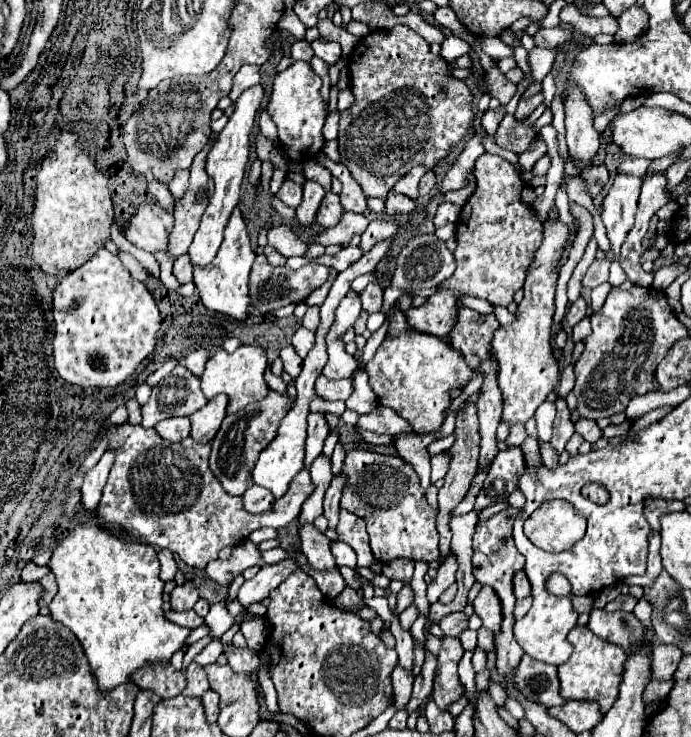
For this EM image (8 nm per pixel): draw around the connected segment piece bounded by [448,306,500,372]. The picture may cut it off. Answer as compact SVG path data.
M460 308L458 322L448 336L452 346L462 352L470 370L476 372L482 362L492 358L492 338L498 326L500 324L494 314L480 316L470 308Z

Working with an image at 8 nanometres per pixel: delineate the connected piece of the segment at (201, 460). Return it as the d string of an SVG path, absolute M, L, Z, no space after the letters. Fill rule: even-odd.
M130 422L110 426L108 432L108 450L114 452L114 466L110 470L108 482L102 492L102 500L98 504L98 518L110 528L126 532L132 540L150 544L154 548L168 548L174 554L178 554L188 566L194 568L206 568L210 560L218 558L218 552L222 548L234 548L240 542L244 542L254 530L262 526L270 528L282 528L288 526L296 516L300 514L300 504L306 500L306 496L312 492L314 484L308 476L308 472L300 472L296 480L292 482L292 488L284 494L284 498L274 502L274 508L264 514L250 514L242 506L242 496L230 496L224 492L222 484L216 480L216 476L208 468L210 458L210 444L198 444L192 438L186 438L178 444L172 444L158 436L156 430L146 430L142 424L134 426Z

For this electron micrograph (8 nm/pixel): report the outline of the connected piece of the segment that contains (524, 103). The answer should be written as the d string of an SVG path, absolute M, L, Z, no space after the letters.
M536 94L536 96L528 98L528 100L520 100L514 116L516 116L516 118L526 118L528 114L532 114L532 110L534 110L540 102L542 102L542 94Z

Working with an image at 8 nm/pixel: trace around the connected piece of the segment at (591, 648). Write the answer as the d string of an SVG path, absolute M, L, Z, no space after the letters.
M586 626L572 628L568 640L574 646L574 654L570 656L568 664L558 666L562 696L566 700L596 700L604 708L604 712L608 712L608 708L616 702L616 696L620 692L624 662L628 660L628 654L624 654L624 650L616 644L604 642Z

